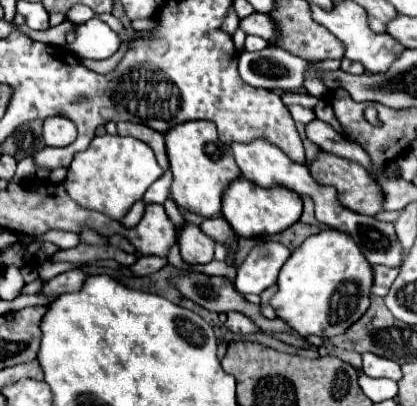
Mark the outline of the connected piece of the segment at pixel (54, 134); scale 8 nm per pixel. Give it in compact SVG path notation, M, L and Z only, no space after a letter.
M48 117L44 121L44 141L48 147L66 147L76 139L76 125L66 117Z

